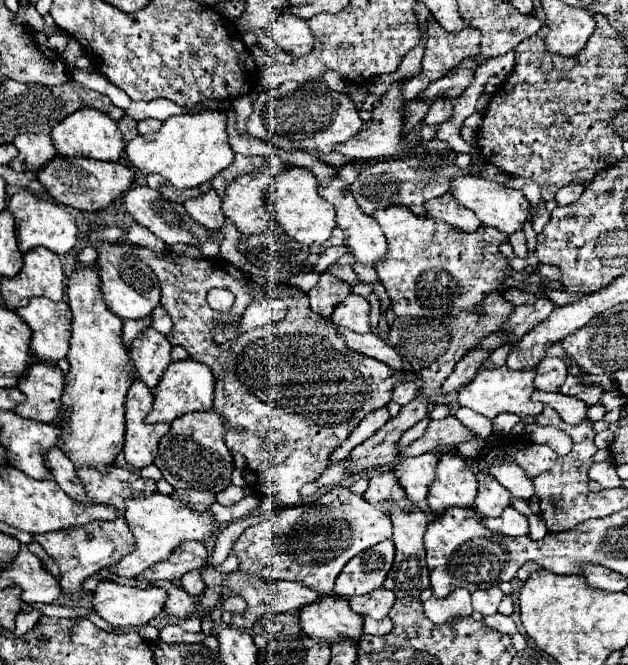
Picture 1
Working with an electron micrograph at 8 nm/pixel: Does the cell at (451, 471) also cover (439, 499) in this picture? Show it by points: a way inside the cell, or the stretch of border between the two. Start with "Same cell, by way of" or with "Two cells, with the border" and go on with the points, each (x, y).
Same cell, by way of (447, 492)

